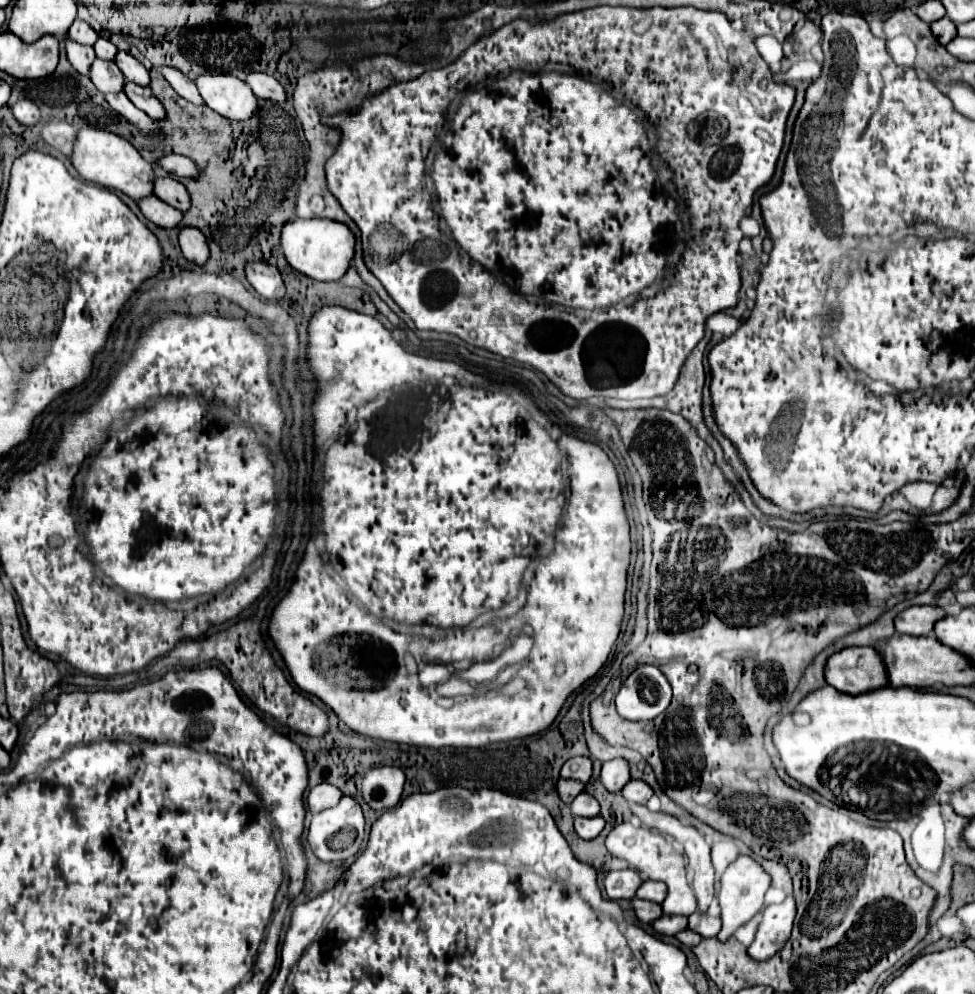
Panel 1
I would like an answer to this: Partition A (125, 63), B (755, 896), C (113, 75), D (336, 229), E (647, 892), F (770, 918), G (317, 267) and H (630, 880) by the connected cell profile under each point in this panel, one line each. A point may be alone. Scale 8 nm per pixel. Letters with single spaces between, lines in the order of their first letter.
A
B
C
D G
E
F
H

